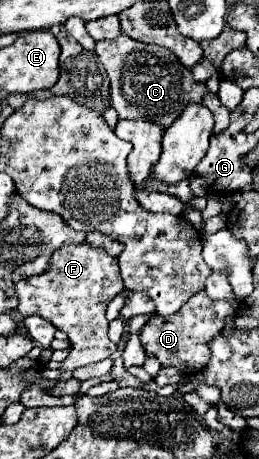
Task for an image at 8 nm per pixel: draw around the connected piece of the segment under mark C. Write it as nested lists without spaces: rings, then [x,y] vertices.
[[[119,36],[115,40],[97,42],[95,54],[111,78],[111,102],[119,118],[147,118],[167,128],[175,118],[179,118],[187,104],[201,104],[201,98],[207,92],[207,86],[195,84],[195,80],[191,80],[189,68],[183,68],[183,64],[175,60],[175,54],[167,52],[165,48]]]

